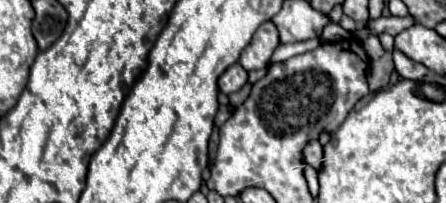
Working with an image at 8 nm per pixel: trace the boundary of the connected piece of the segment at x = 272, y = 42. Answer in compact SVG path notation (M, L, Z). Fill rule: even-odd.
M264 22L264 24L256 30L252 42L244 48L244 52L242 52L242 56L240 56L240 64L242 64L248 72L250 72L250 70L260 70L260 68L264 68L264 66L268 64L268 60L270 60L270 56L272 56L272 52L276 50L278 44L280 44L280 40L278 40L278 30L276 30L276 26L274 26L272 22Z

